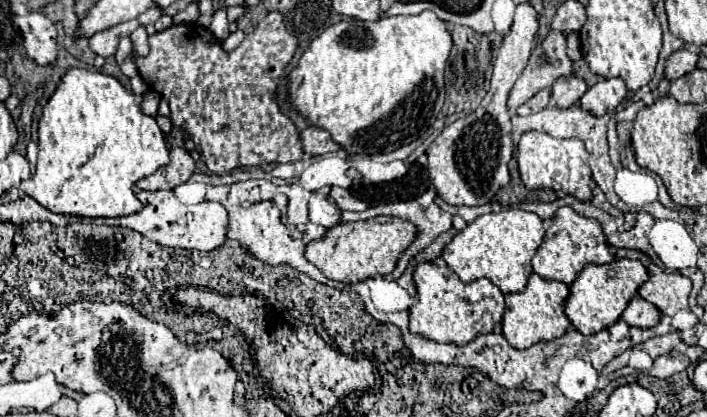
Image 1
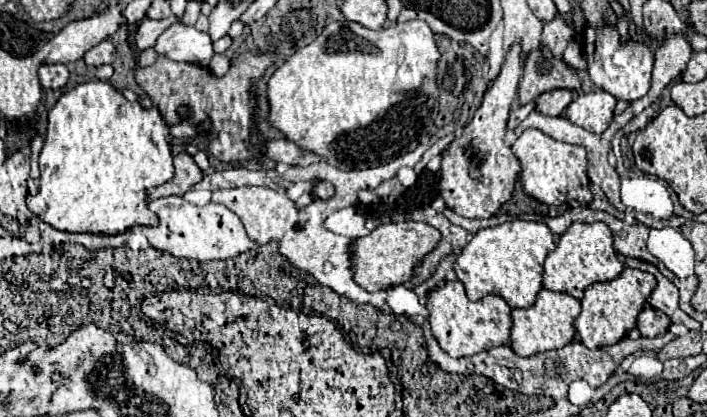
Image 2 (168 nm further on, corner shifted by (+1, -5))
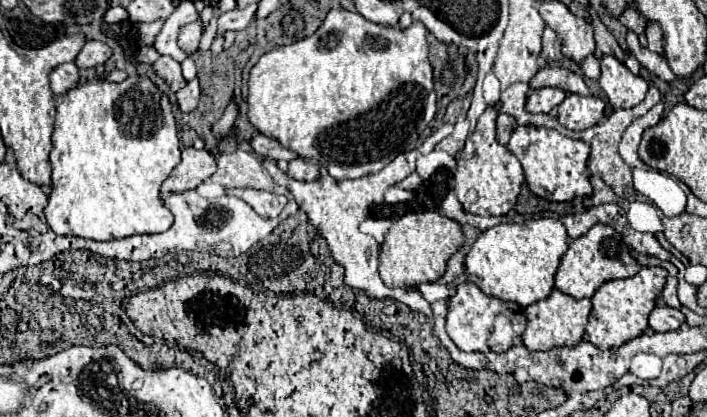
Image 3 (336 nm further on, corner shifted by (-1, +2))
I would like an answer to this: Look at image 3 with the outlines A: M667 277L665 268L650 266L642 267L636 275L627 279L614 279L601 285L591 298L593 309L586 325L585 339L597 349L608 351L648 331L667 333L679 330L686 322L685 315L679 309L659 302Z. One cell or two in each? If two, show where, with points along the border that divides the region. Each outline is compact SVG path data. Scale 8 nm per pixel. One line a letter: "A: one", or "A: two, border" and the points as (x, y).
A: two, border (659, 302), (648, 314), (647, 327), (649, 330)

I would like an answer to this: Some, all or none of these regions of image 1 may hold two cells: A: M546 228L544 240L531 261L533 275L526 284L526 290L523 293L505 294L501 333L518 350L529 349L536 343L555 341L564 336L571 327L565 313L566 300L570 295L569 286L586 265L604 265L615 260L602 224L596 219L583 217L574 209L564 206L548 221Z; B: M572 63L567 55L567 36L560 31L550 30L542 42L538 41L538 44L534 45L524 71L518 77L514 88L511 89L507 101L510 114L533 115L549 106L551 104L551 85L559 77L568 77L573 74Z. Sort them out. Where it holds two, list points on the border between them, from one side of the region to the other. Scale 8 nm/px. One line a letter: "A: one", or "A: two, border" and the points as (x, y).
A: two, border (533, 273), (535, 272), (543, 278), (559, 280), (569, 285)
B: two, border (550, 88), (545, 87), (538, 90), (515, 113)

